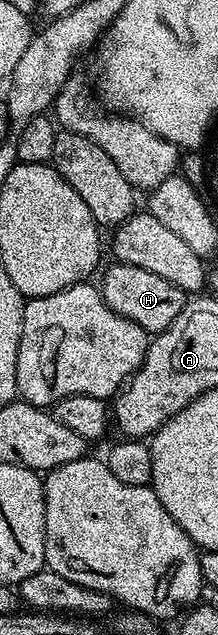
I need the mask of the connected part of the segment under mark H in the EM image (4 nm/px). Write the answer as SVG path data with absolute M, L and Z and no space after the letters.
M129 262L112 264L104 274L104 283L99 283L98 289L104 296L104 303L113 312L129 318L152 336L174 324L186 301L184 291L179 290L173 282L162 280L162 276L154 276L154 272L146 272L146 268L138 268Z

